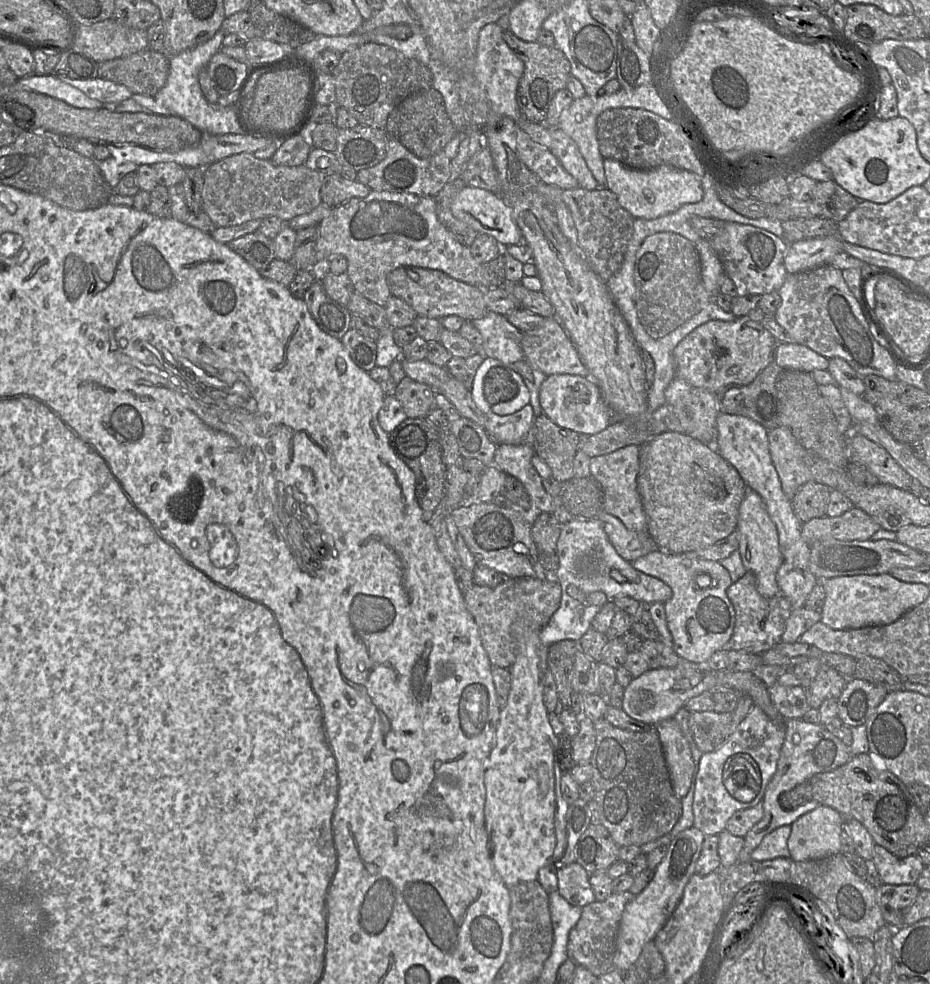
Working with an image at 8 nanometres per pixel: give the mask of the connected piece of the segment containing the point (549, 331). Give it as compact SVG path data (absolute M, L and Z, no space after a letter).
M555 315L545 318L537 329L523 333L521 345L531 366L546 376L571 374L590 377L577 349Z

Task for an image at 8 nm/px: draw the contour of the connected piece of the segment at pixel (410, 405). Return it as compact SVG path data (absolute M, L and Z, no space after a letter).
M406 375L398 383L394 396L408 418L419 418L426 417L427 413L435 407L435 395L435 389Z

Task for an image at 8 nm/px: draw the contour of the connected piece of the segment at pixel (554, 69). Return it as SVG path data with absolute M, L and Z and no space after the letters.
M505 30L503 39L523 61L524 71L520 78L516 100L522 119L529 123L545 124L548 109L555 94L566 88L571 75L570 62L562 51L555 47L547 47L538 42L526 42L515 36L510 30Z

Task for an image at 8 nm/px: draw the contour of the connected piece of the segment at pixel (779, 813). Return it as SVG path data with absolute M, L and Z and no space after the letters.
M788 719L785 721L785 734L785 740L777 763L777 770L768 783L762 799L763 818L744 836L744 846L739 853L737 863L752 860L752 852L759 846L767 834L781 826L791 825L799 817L820 805L812 799L794 810L785 810L779 802L779 797L782 793L794 789L816 774L829 772L844 765L852 756L850 747L831 734L820 723L811 724L802 719Z

